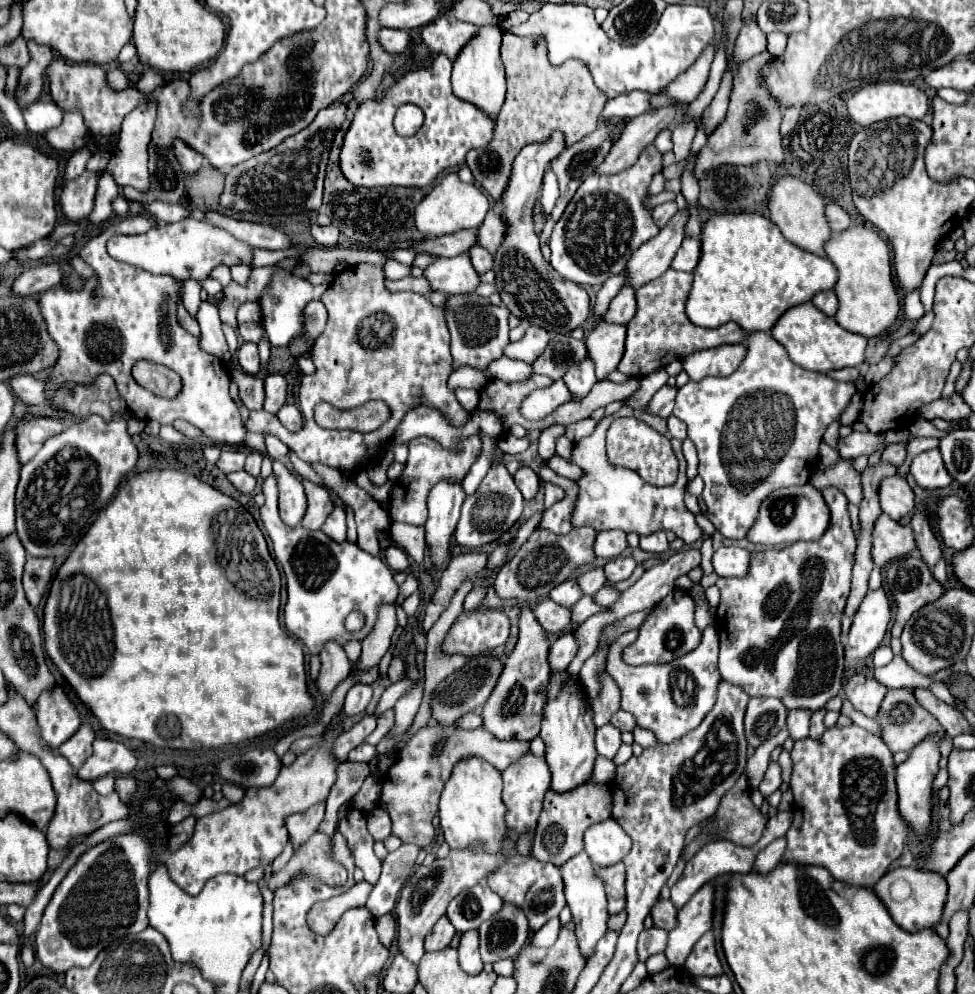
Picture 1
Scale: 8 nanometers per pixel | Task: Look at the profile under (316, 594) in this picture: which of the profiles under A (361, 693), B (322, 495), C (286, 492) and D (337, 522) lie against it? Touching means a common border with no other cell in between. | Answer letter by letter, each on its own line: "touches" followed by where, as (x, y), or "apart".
A: apart
B: touches (309, 529)
C: touches (278, 504)
D: touches (332, 538)

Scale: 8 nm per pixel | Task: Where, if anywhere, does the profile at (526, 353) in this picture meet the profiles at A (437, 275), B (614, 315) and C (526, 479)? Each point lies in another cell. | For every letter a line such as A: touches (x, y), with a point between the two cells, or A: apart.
A: apart
B: apart
C: apart

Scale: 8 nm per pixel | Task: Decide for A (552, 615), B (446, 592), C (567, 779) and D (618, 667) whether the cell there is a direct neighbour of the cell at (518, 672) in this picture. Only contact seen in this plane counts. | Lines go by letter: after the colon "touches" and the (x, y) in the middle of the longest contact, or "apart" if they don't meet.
A: touches (540, 623)
B: apart
C: touches (544, 704)
D: apart

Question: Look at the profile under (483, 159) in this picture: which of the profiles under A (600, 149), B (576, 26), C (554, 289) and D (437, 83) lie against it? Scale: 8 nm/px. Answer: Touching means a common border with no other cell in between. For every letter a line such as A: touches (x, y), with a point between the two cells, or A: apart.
A: touches (584, 136)
B: touches (564, 62)
C: touches (522, 148)
D: touches (485, 145)

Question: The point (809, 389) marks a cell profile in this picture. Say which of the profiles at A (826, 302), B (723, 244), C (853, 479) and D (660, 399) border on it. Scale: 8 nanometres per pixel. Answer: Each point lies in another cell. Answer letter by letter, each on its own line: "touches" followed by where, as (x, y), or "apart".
A: apart
B: touches (759, 330)
C: touches (811, 473)
D: touches (674, 400)

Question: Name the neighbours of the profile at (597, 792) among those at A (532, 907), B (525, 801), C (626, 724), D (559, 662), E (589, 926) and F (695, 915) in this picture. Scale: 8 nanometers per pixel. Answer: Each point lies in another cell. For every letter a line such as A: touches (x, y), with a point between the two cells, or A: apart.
A: touches (544, 861)
B: touches (541, 809)
C: apart
D: apart
E: touches (571, 857)
F: apart

